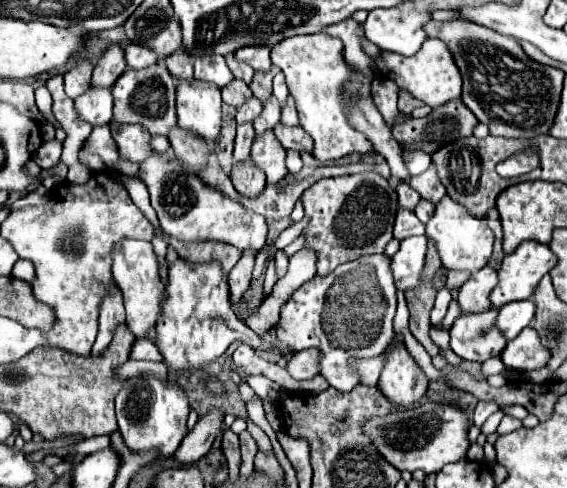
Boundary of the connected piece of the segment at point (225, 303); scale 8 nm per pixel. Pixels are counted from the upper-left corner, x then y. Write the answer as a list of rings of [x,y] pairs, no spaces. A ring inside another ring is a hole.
[[[178,257],[170,265],[164,307],[160,309],[160,321],[156,323],[156,331],[158,349],[170,371],[208,367],[216,357],[224,355],[230,343],[236,339],[242,339],[242,342],[250,345],[256,352],[269,351],[282,355],[286,361],[292,359],[288,357],[288,353],[267,343],[236,317],[230,303],[228,279],[218,261],[190,263]]]

